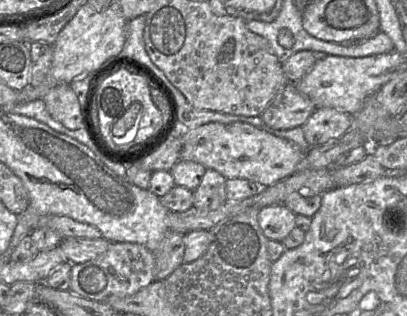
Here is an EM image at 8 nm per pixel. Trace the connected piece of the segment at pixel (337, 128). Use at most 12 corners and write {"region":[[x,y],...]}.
{"region":[[316,108],[302,125],[310,147],[353,127],[353,114]]}

